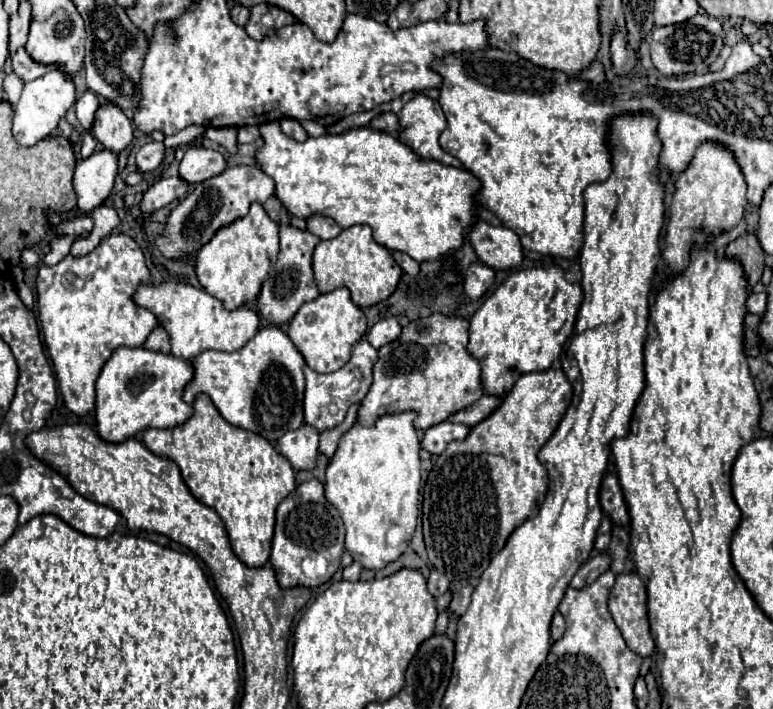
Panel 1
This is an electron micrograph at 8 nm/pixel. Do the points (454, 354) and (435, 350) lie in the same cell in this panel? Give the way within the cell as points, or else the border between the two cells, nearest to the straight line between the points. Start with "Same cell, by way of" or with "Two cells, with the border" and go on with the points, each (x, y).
Same cell, by way of (445, 351)

